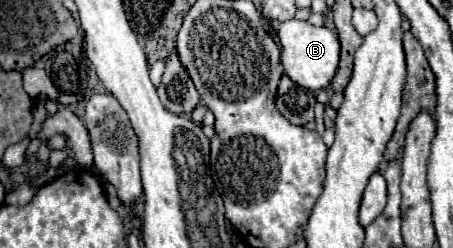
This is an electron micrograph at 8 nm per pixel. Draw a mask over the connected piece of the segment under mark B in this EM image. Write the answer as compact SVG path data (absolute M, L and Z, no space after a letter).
M289 19L279 23L277 37L281 43L281 65L289 79L303 89L319 91L325 89L337 73L339 61L339 41L337 35L327 27L313 27L307 21Z

